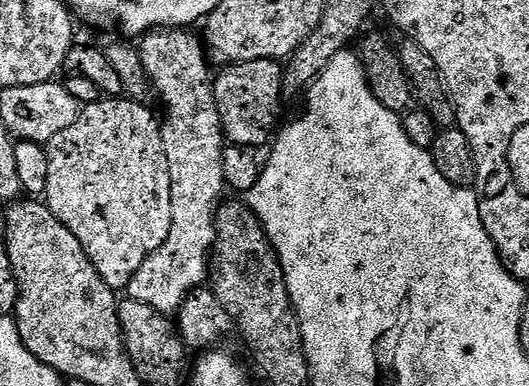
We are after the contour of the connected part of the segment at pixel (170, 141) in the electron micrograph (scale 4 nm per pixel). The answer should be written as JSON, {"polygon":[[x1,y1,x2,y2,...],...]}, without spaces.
{"polygon":[[162,28,153,30,139,41,140,61,149,76,151,87,164,103,164,116,160,133,166,150,166,162,170,166,170,234,166,242,130,278,126,292,133,296,136,304,150,306,156,312,174,314,182,306,189,292,201,287,210,276,212,248,216,245,216,210,221,203,220,195,226,192,222,174,222,154,226,147,224,127,216,105,214,72,206,55,201,37,184,28]]}

